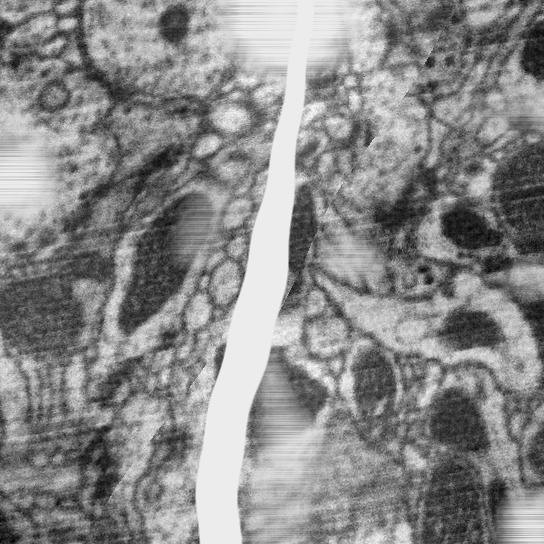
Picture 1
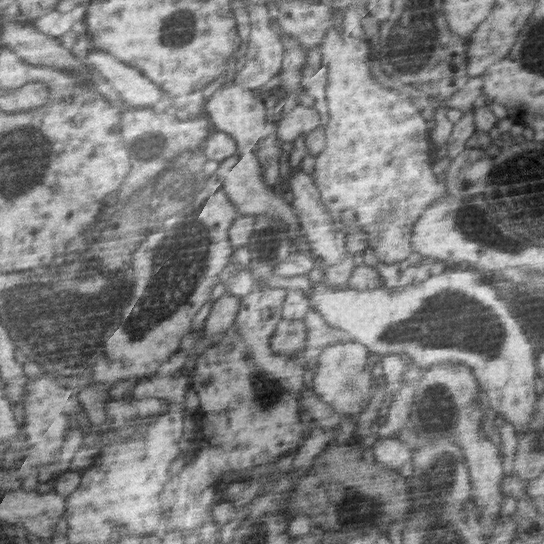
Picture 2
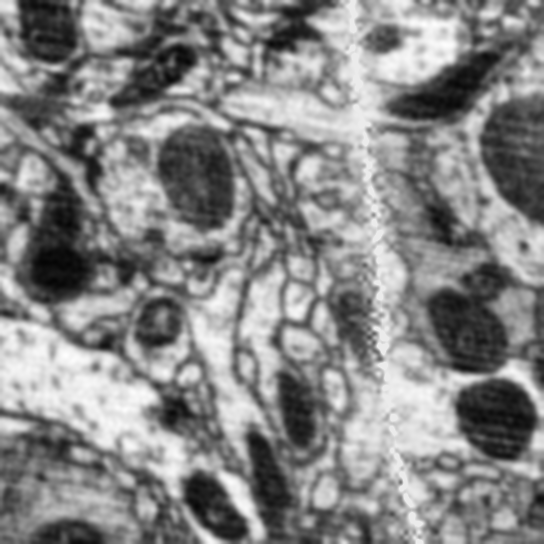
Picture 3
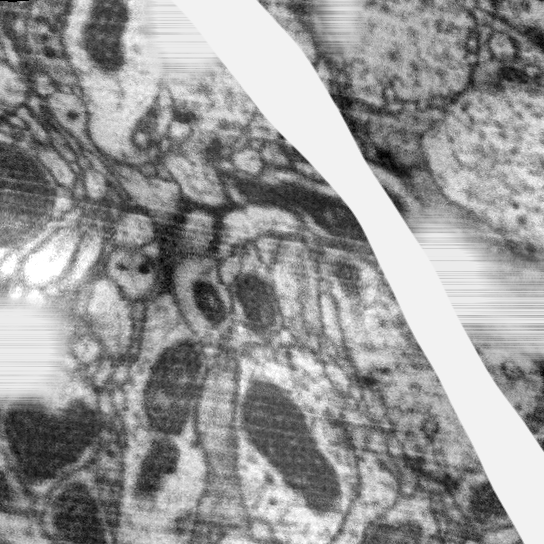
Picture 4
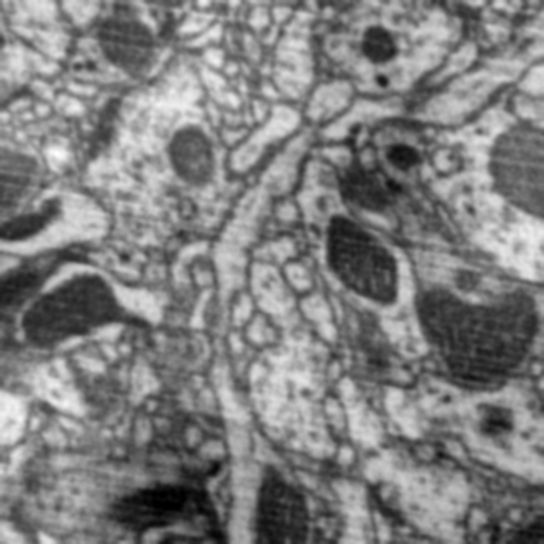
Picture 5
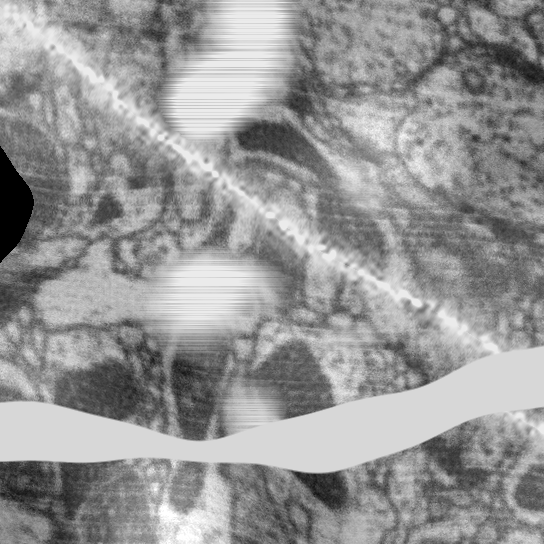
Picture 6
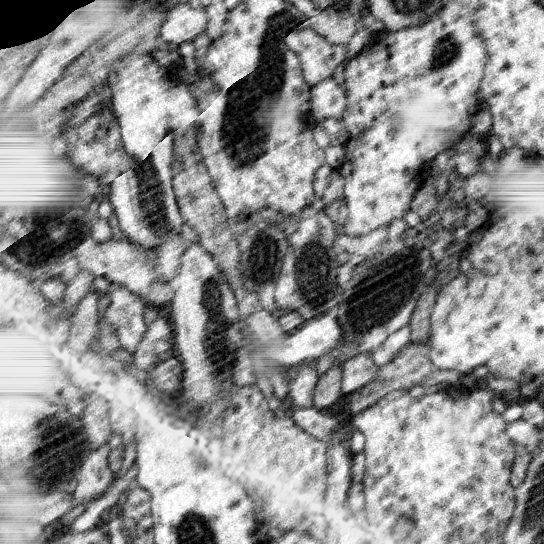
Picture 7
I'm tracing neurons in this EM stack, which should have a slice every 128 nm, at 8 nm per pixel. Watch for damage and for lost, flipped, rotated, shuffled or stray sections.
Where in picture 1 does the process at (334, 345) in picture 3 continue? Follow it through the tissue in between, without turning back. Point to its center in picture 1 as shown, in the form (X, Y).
(226, 278)

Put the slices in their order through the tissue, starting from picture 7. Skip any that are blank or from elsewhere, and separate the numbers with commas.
7, 4, 6, 1, 2, 5, 3

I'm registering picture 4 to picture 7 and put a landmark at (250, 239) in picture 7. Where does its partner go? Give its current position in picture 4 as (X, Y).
(257, 335)

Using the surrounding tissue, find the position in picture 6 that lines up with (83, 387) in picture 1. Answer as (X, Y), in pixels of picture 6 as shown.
(468, 429)

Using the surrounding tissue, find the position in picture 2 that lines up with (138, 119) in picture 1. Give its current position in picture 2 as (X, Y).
(152, 122)

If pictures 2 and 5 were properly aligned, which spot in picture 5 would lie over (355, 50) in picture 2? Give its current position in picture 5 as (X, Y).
(179, 39)

